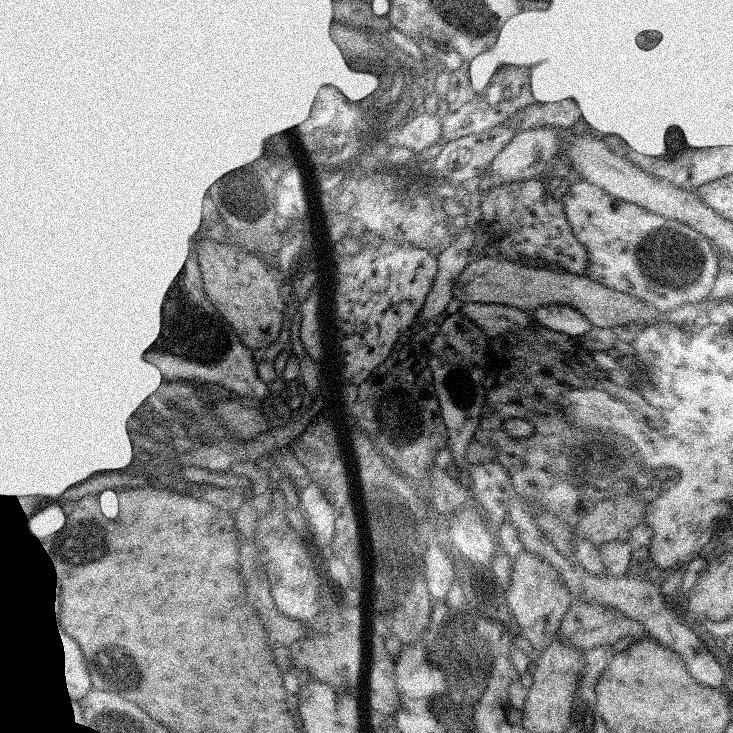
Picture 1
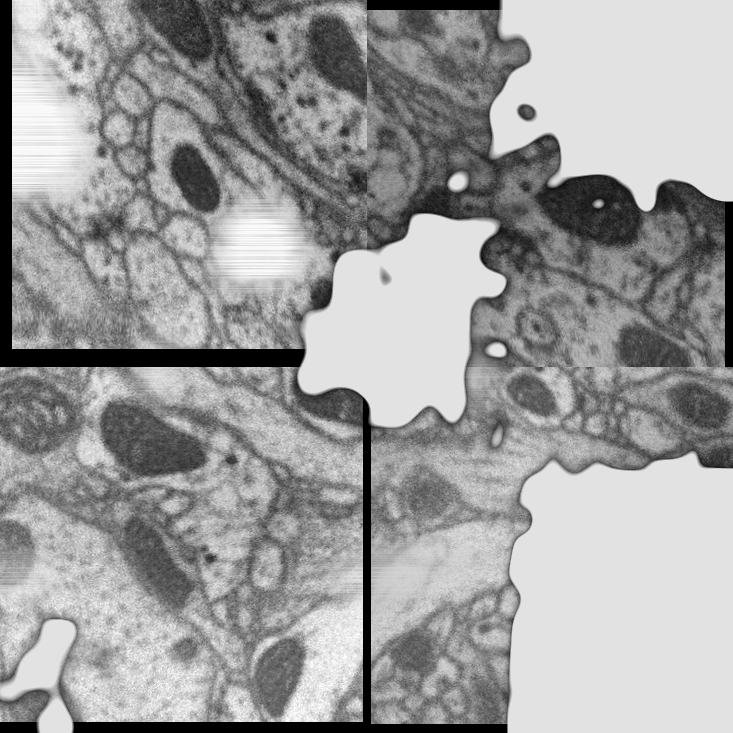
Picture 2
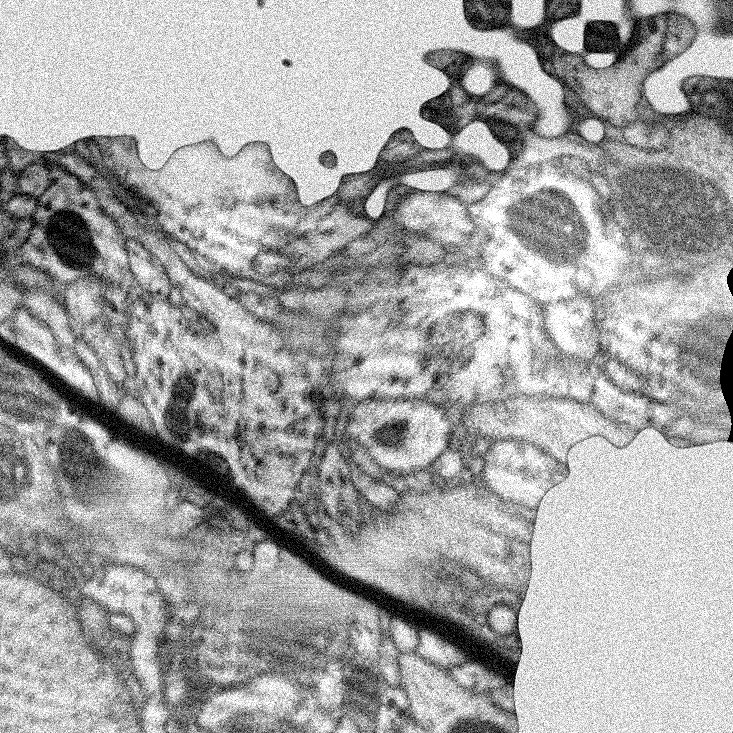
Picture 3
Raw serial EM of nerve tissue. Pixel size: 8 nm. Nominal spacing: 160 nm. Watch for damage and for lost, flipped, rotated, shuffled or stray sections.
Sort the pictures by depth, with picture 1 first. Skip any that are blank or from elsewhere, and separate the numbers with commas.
1, 3, 2

